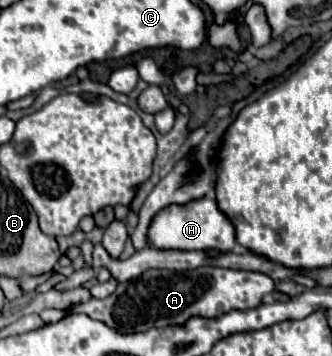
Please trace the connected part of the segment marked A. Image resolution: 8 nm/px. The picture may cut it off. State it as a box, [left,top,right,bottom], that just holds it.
[40,267,274,333]

